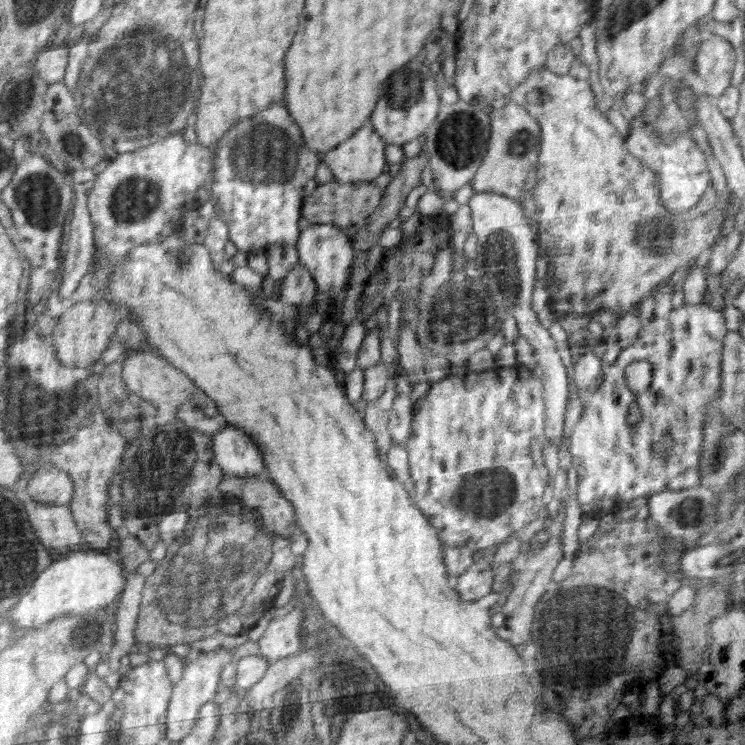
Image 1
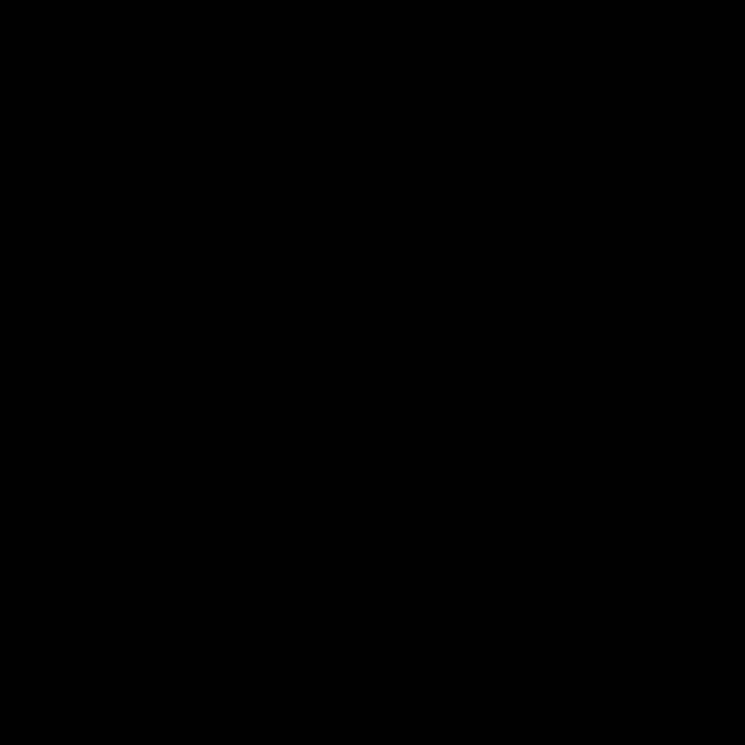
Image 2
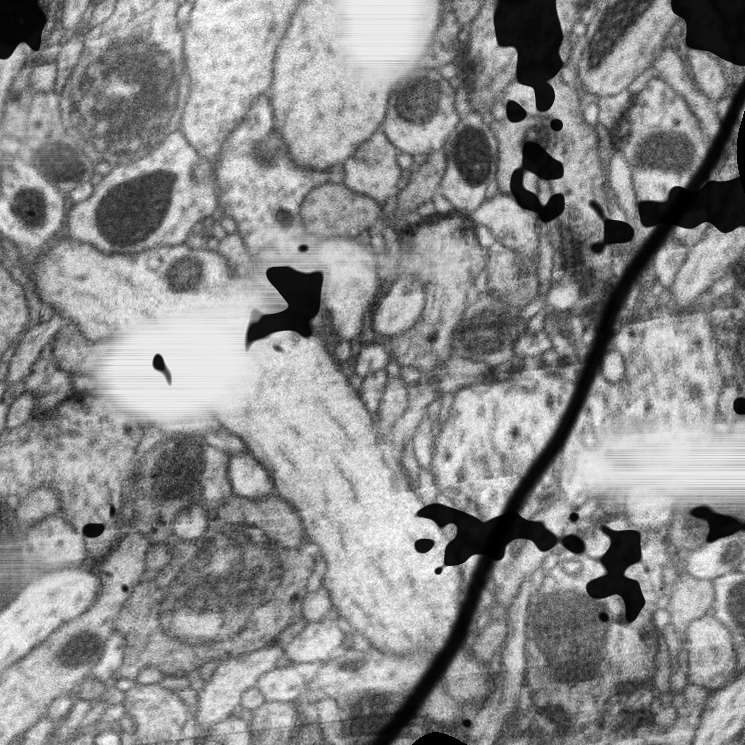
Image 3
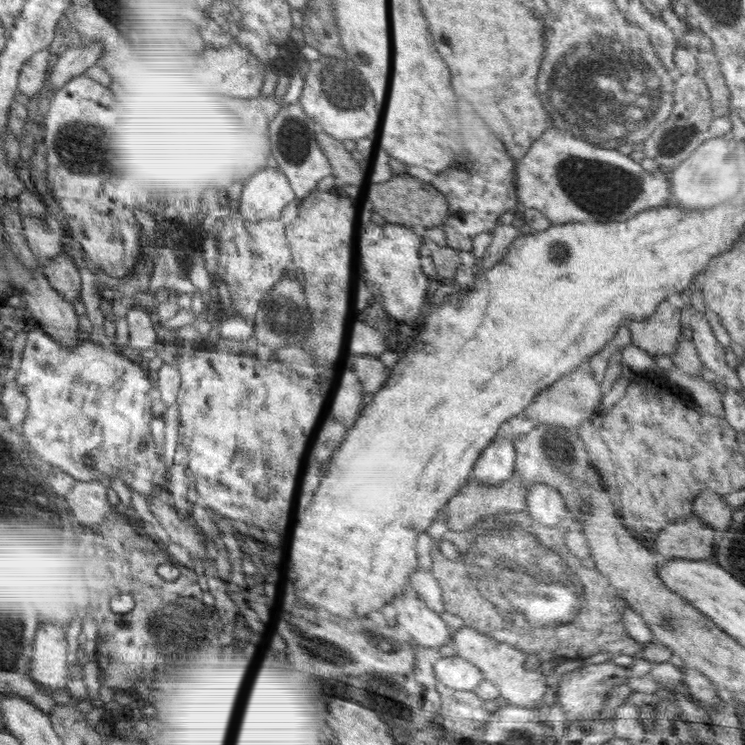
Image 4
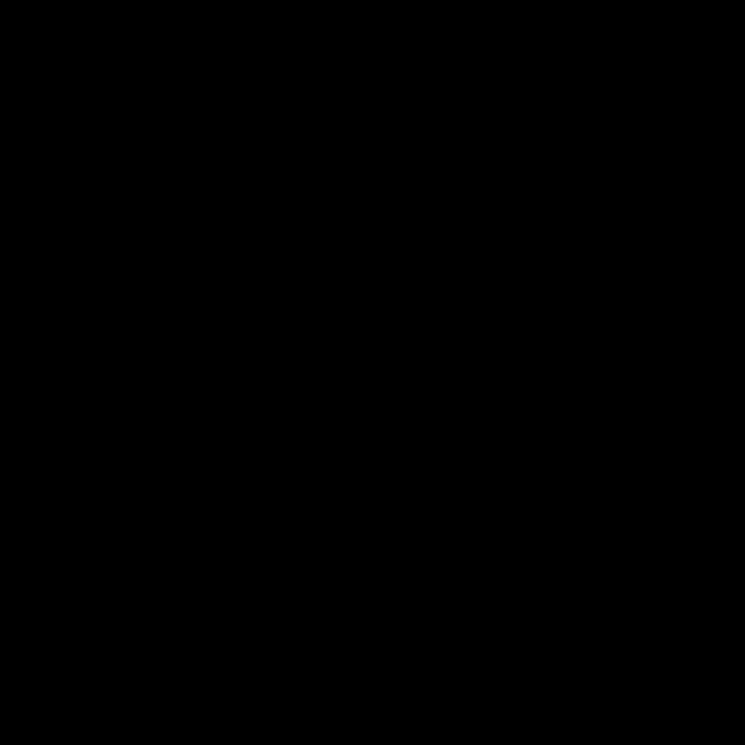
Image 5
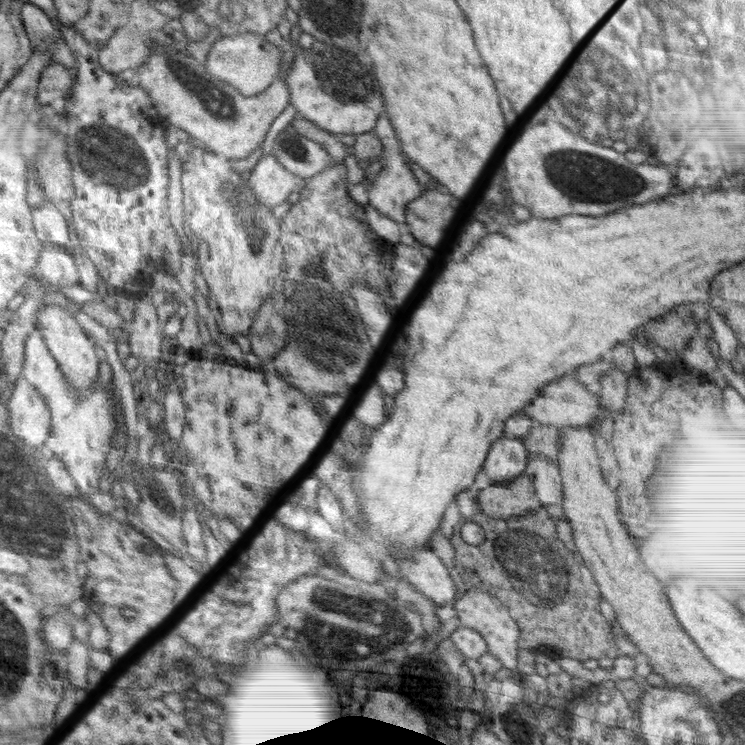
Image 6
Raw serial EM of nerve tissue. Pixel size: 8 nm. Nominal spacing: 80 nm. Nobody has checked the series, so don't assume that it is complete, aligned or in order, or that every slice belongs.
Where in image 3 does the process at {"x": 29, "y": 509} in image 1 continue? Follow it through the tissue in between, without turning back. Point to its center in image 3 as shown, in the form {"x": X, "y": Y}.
{"x": 55, "y": 545}

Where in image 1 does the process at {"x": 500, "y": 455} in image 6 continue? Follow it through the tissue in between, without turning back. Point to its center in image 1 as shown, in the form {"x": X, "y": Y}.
{"x": 231, "y": 450}

